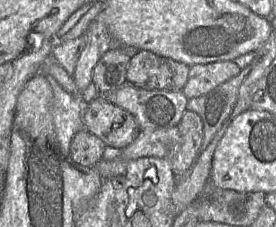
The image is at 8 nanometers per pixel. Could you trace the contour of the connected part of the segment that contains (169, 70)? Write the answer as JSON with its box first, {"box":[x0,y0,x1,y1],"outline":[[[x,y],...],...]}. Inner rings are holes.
{"box":[127,50,190,91],"outline":[[[140,50],[130,59],[127,83],[146,90],[182,91],[190,66]]]}

